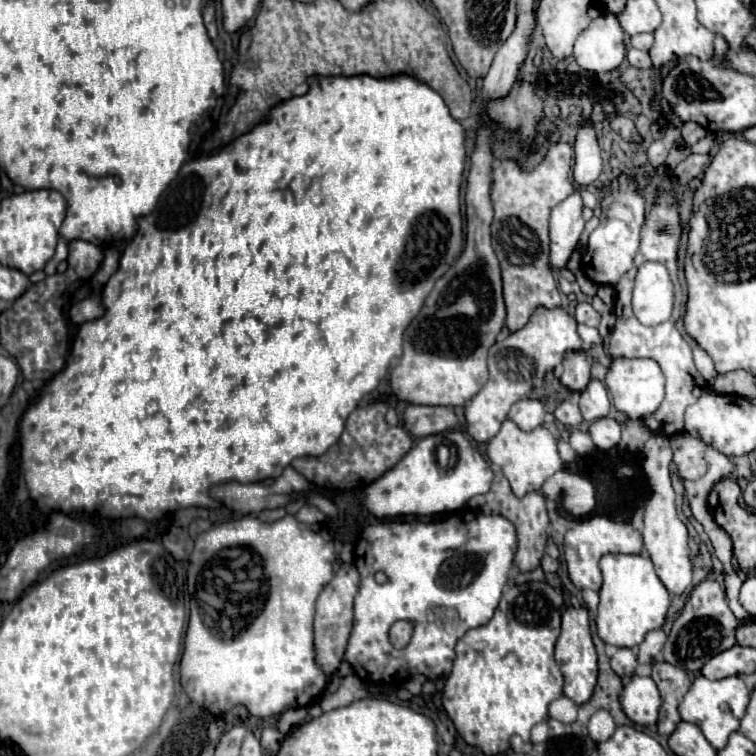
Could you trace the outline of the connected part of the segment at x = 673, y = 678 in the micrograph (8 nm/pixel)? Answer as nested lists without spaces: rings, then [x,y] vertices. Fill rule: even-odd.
[[[655,662],[651,678],[661,692],[661,712],[657,720],[657,730],[659,734],[671,734],[681,722],[677,708],[691,686],[691,680],[685,670],[667,662]]]

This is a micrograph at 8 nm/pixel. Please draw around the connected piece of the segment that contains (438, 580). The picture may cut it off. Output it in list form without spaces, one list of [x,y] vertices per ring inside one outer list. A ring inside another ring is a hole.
[[[455,512],[431,522],[379,522],[363,530],[363,540],[355,550],[355,566],[359,570],[361,582],[355,594],[355,626],[345,650],[345,660],[355,668],[359,676],[365,672],[375,678],[409,678],[413,674],[423,674],[429,680],[447,676],[455,660],[455,644],[469,630],[483,626],[491,620],[503,588],[507,584],[509,570],[513,568],[513,558],[517,552],[517,532],[515,526],[503,516],[485,516],[481,512]],[[381,570],[387,576],[385,584],[375,582],[375,572]],[[395,620],[411,620],[415,624],[413,638],[405,650],[393,650],[387,640],[387,628]]]

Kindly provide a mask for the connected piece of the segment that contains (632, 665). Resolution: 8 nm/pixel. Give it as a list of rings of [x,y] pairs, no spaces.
[[[619,648],[613,656],[611,656],[611,668],[621,676],[631,676],[635,674],[637,668],[637,656],[631,648]]]

